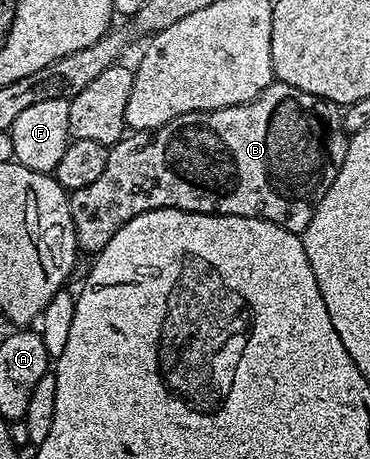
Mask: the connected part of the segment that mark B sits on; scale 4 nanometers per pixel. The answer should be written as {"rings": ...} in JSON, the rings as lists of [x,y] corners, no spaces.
{"rings":[[[273,83],[267,85],[257,97],[241,105],[211,109],[210,111],[194,111],[186,115],[178,115],[174,119],[170,119],[170,123],[157,129],[129,132],[117,145],[109,148],[106,167],[102,170],[101,177],[87,187],[71,190],[68,202],[70,203],[70,215],[74,219],[77,246],[83,252],[85,249],[89,255],[95,255],[100,252],[102,247],[106,247],[106,243],[110,243],[110,239],[114,239],[114,235],[122,226],[130,223],[130,219],[134,219],[146,211],[158,211],[159,209],[181,209],[187,213],[211,213],[218,217],[257,217],[263,221],[273,221],[275,225],[291,233],[303,234],[318,203],[324,198],[330,183],[336,177],[338,168],[337,162],[335,160],[332,162],[332,157],[328,154],[328,141],[324,138],[324,125],[320,122],[319,107],[321,108],[314,95],[310,95],[306,91],[298,91],[298,87]]]}

